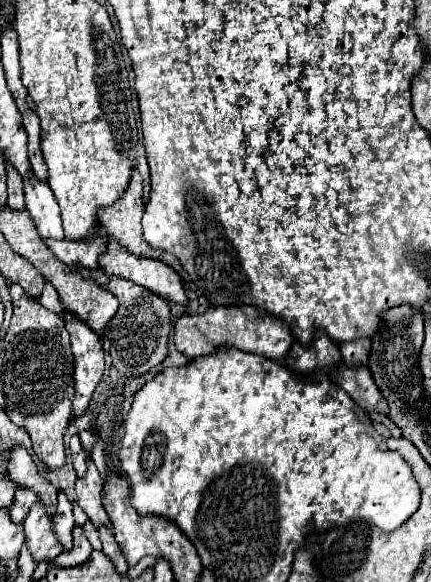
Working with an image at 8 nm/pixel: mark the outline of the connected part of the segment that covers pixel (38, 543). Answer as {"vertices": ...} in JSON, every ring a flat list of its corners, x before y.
{"vertices":[[36,502,36,506,32,506,30,514,26,516,24,532,36,562,52,560,64,550,54,534,52,518,46,514,46,508,42,506,42,502]]}

